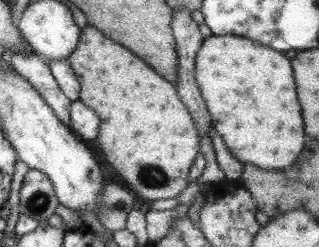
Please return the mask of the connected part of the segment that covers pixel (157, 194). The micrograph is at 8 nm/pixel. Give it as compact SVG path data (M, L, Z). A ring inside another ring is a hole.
M93 26L80 29L77 44L69 52L67 61L80 84L78 100L99 117L95 144L103 154L105 162L131 187L131 192L141 199L153 202L176 198L191 182L188 180L188 172L200 153L200 136L197 136L187 108L177 98L176 85L163 80L146 62L124 46L105 37L103 32Z

